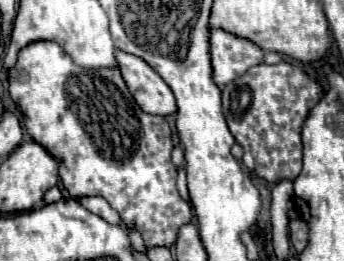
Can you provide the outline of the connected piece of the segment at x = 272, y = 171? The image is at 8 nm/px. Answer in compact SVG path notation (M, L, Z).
M281 61L277 65L259 63L251 69L247 69L241 77L227 83L221 91L223 115L227 119L227 125L235 137L235 141L243 145L243 151L245 151L243 163L269 183L279 183L283 179L293 181L301 171L301 157L303 157L299 131L301 131L301 125L303 125L307 113L321 99L321 95L323 95L323 87L317 81L309 79L301 69L297 69L285 61Z

